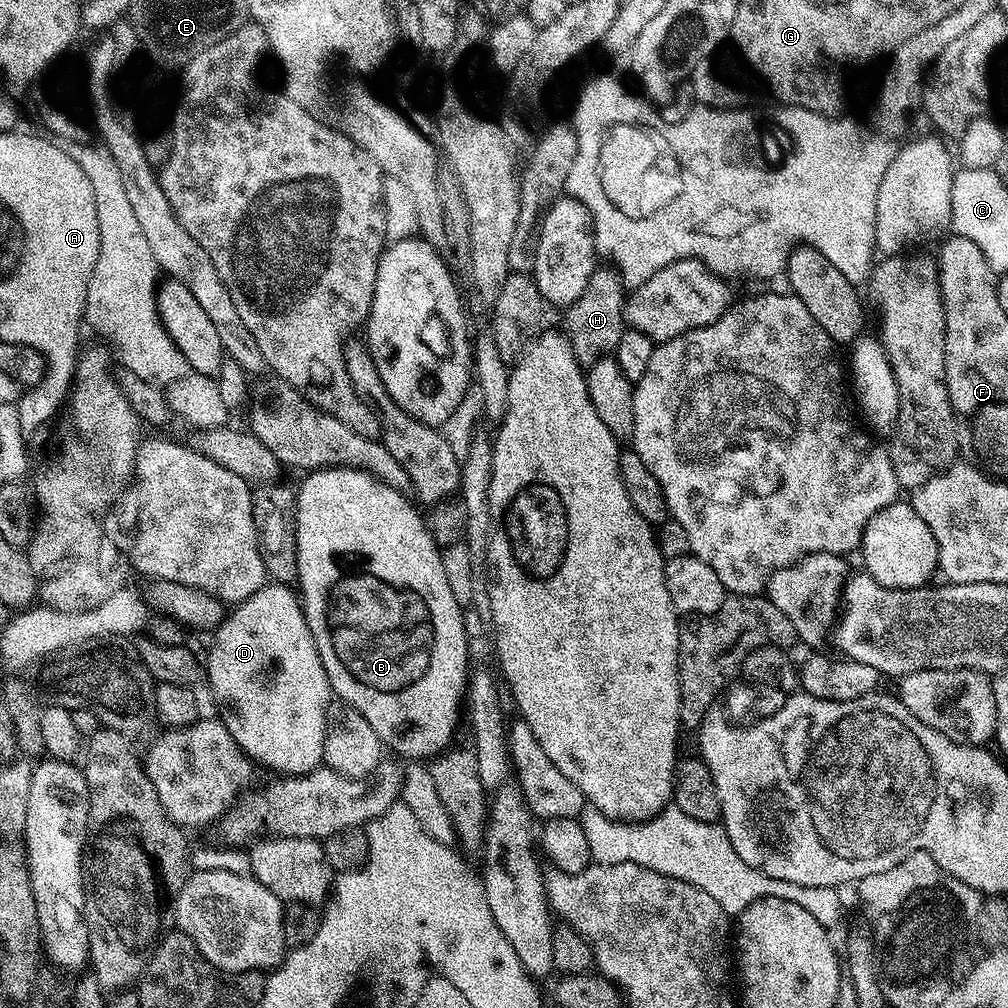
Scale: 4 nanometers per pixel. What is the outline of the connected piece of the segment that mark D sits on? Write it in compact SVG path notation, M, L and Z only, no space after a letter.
M265 583L263 588L259 588L253 596L235 605L225 615L223 622L220 623L219 628L215 629L213 636L216 637L212 640L212 649L208 652L208 660L206 656L206 684L212 687L212 696L216 699L217 706L220 707L219 719L224 721L226 730L230 730L234 742L238 742L240 749L257 765L265 764L266 767L273 768L276 774L307 776L308 773L321 767L324 758L322 742L324 741L324 731L326 730L326 714L334 693L328 684L326 670L322 666L322 658L318 654L318 646L314 646L314 638L310 634L310 626L304 617L304 610L297 593L287 584Z

